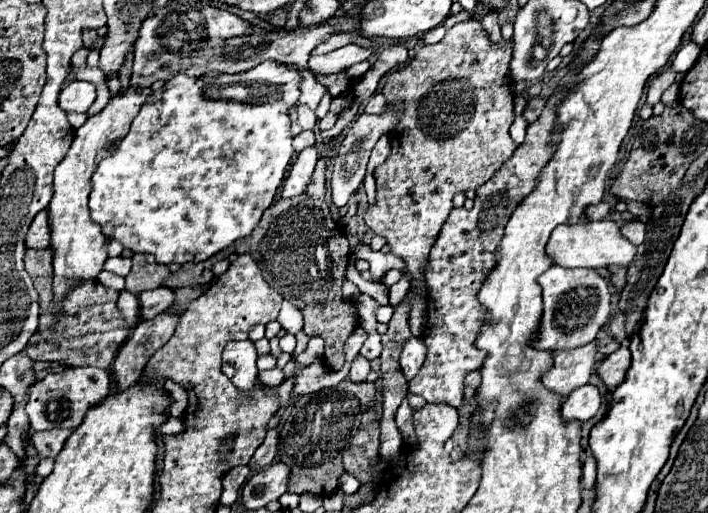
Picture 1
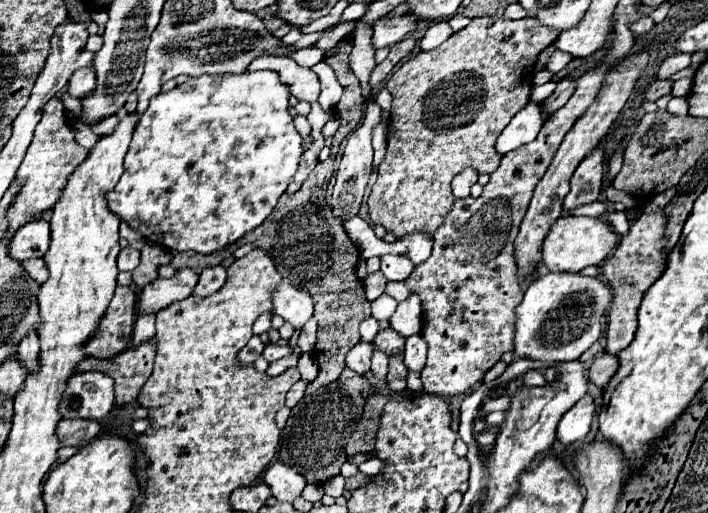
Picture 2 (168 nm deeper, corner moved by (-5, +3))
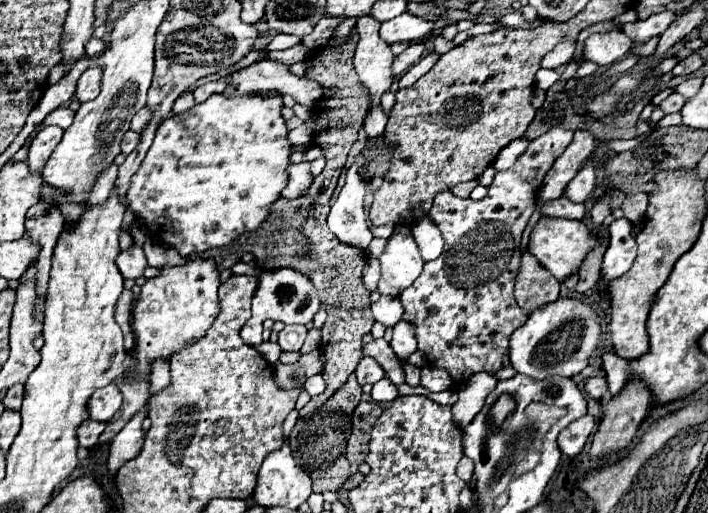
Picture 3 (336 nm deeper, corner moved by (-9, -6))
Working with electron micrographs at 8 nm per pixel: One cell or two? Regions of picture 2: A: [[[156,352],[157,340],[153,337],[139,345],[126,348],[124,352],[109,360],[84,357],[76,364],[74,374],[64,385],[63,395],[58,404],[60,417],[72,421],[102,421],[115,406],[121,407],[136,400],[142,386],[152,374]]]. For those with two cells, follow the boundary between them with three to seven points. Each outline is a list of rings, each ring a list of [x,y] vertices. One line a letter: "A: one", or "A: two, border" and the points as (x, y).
A: two, border (75, 372), (95, 369), (106, 373), (113, 381), (113, 403), (115, 405)

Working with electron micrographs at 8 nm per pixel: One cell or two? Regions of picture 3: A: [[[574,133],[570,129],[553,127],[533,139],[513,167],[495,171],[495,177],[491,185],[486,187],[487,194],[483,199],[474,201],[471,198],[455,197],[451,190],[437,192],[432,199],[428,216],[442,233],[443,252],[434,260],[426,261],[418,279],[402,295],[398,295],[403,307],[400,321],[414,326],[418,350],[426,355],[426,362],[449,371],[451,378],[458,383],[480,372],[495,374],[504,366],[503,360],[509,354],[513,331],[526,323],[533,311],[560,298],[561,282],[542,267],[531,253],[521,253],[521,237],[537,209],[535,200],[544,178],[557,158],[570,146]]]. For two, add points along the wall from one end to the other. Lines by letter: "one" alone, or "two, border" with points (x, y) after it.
A: two, border (522, 253), (515, 278), (513, 295), (516, 304), (527, 316)

